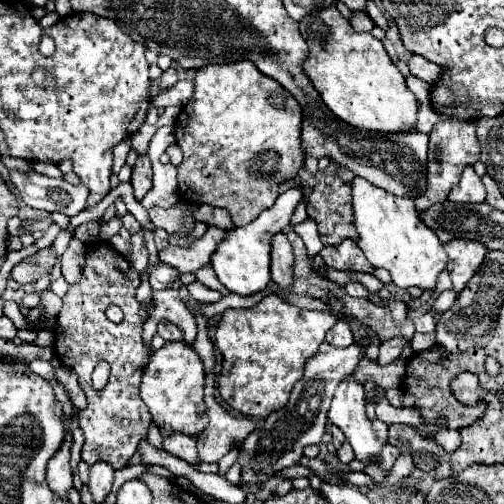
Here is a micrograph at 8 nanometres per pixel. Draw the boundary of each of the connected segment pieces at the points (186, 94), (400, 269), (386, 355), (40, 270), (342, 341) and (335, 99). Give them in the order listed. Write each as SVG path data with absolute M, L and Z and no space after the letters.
M179 80L175 86L163 90L159 96L155 96L153 106L157 106L157 108L167 108L173 104L183 106L191 98L191 94L193 94L193 84L187 80Z
M359 176L351 180L351 196L355 228L359 234L357 244L369 262L375 268L389 270L399 288L419 286L423 290L433 290L437 274L445 268L447 254L435 232L421 220L413 198L397 198L395 194L389 194Z
M397 336L397 338L393 338L393 340L385 340L385 342L381 344L381 350L379 350L379 354L381 354L381 364L391 364L391 362L395 362L395 360L399 358L399 354L401 354L401 350L403 350L405 344L407 344L407 340L401 338L401 336Z
M55 246L43 248L43 250L39 250L37 254L21 260L21 262L11 270L11 278L17 280L19 284L35 282L35 280L39 280L41 276L45 276L45 274L49 274L49 272L53 270L55 260L57 260Z
M337 322L331 330L327 330L325 340L333 346L349 346L355 338L353 338L353 330L347 322Z
M335 6L333 10L319 10L303 18L301 32L309 44L303 70L337 118L353 128L383 134L411 132L415 128L417 98L407 88L403 74L391 62L381 40L367 32L355 32Z

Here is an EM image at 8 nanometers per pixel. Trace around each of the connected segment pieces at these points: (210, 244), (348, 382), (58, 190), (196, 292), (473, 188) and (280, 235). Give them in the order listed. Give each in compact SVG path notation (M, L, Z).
M209 228L205 232L203 238L199 238L197 242L193 242L187 248L179 248L179 246L167 246L165 250L161 250L157 254L159 262L167 262L171 266L175 266L179 270L179 274L183 272L195 272L197 268L205 266L213 254L213 250L217 248L217 242L221 240L221 236L225 236L225 230L221 228Z
M351 376L345 378L345 382L341 382L341 386L337 386L337 394L333 396L331 408L329 408L329 420L339 426L343 430L343 434L347 436L347 442L353 446L355 458L367 466L375 464L375 458L381 454L383 446L387 444L387 424L381 420L369 420L365 414L365 392L363 386L357 384Z
M11 170L11 182L27 206L47 212L63 212L67 216L75 216L83 210L85 198L89 198L89 190L83 184L73 186L63 178L47 178L35 170L29 174Z
M191 282L191 284L187 286L187 290L189 290L189 294L191 294L197 302L203 302L203 304L219 302L219 300L221 300L221 294L219 294L219 292L203 286L201 282Z
M465 166L459 184L451 188L449 196L451 202L461 202L461 204L477 204L485 200L485 188L481 178L475 174L473 166Z
M277 232L271 238L271 278L283 288L293 282L293 250L285 232Z

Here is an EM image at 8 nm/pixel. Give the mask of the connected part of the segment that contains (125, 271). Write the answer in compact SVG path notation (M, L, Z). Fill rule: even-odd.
M89 246L83 278L63 296L63 310L59 312L55 332L55 352L59 360L79 376L79 384L89 402L87 408L79 412L79 426L85 434L81 458L87 464L99 460L109 462L115 470L123 468L135 454L139 440L147 436L151 424L151 414L139 396L141 374L149 362L149 354L143 348L143 318L139 316L139 302L135 298L137 286L139 274L133 274L126 258L105 246ZM111 304L123 310L125 318L121 324L113 324L105 316L105 308ZM101 360L110 366L109 384L101 392L95 392L91 388L91 374Z

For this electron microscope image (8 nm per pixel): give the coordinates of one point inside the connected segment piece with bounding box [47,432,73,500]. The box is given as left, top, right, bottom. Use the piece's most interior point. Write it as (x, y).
(59, 477)

